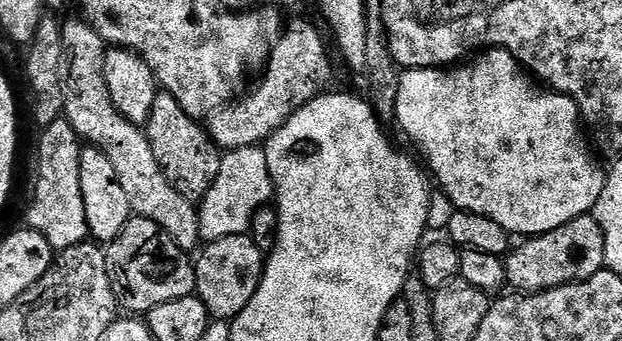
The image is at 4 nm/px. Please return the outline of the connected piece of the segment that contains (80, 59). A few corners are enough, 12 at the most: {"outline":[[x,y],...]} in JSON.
{"outline":[[63,27],[67,118],[109,156],[134,212],[192,252],[198,208],[113,103],[107,44]]}

